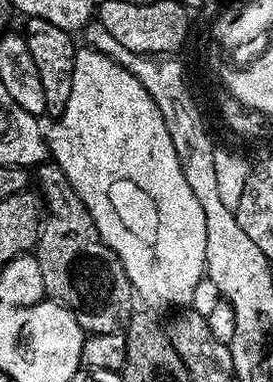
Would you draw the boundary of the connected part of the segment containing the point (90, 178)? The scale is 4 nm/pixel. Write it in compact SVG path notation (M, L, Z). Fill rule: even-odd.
M80 48L77 49L74 60L74 88L70 88L70 100L66 100L66 108L59 114L58 122L60 122L60 127L53 134L49 133L46 138L51 161L59 166L60 171L66 175L68 182L76 190L76 194L79 195L81 202L84 203L85 208L96 222L96 227L99 228L104 243L124 263L124 271L128 274L135 293L139 297L141 294L152 306L164 306L167 302L173 302L174 305L180 306L176 308L187 307L192 300L192 287L206 278L204 264L207 240L206 214L184 175L183 164L179 162L178 152L175 151L174 142L171 139L170 122L165 111L152 98L147 88L122 64L115 62L110 55L91 48Z

